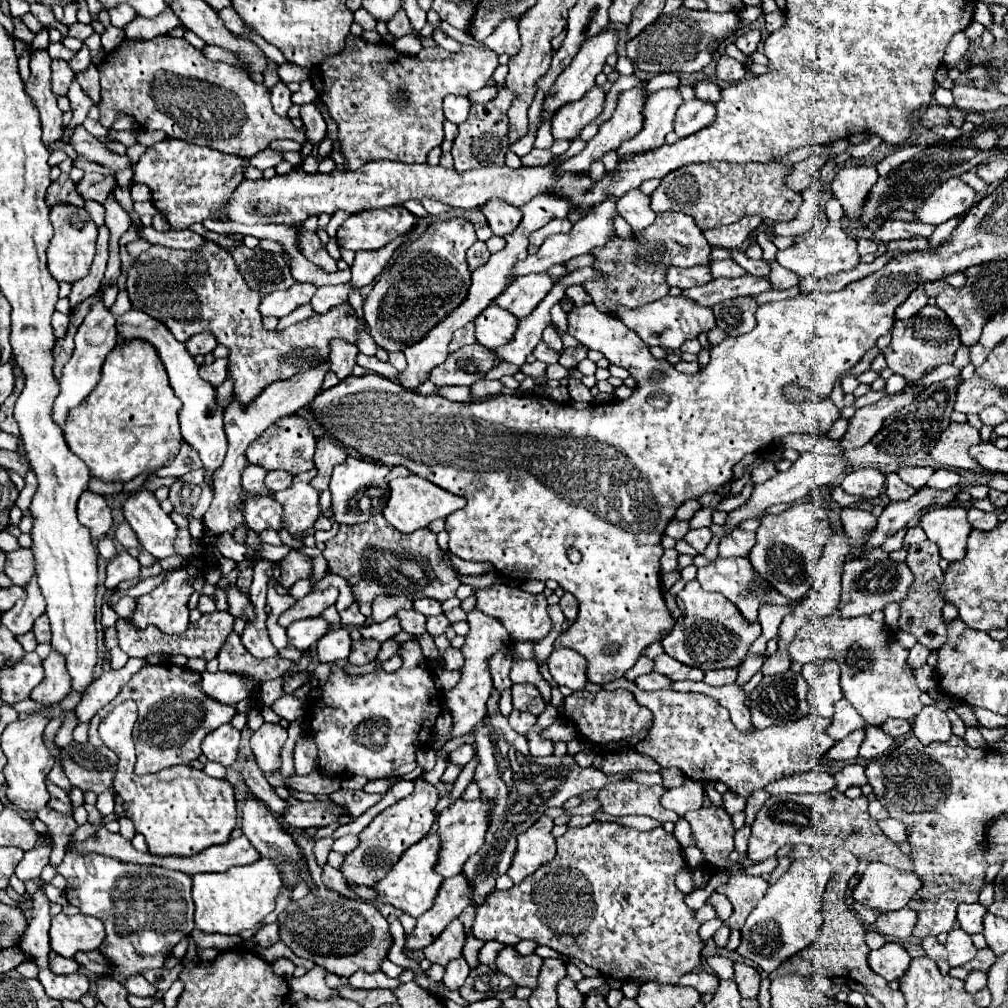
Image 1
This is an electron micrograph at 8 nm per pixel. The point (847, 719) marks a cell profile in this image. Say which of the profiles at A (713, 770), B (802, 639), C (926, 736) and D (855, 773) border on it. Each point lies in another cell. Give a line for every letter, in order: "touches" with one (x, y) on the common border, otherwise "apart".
A: touches (828, 733)
B: touches (856, 710)
C: apart
D: apart

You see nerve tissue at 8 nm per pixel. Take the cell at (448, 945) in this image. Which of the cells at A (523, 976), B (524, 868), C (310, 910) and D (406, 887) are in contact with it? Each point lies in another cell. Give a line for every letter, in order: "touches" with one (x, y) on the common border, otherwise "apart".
A: apart
B: apart
C: apart
D: apart

